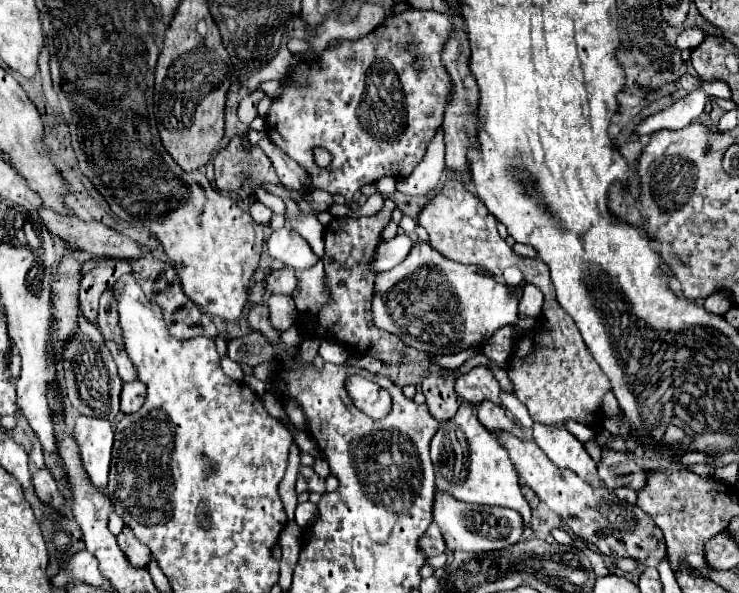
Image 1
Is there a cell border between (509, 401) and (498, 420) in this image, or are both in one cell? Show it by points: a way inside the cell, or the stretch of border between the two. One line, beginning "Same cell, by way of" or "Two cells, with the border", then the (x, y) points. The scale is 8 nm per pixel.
Two cells, with the border (501, 405), (512, 416), (515, 422), (517, 422), (523, 428), (523, 430), (525, 430), (528, 433)

